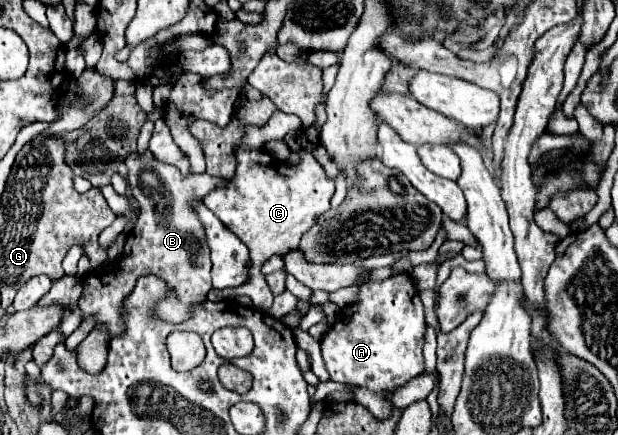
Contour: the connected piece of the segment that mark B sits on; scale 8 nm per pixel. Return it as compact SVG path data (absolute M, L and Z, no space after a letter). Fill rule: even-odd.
M136 152L130 154L126 166L130 168L128 178L134 198L140 204L140 218L134 226L134 236L130 236L128 242L130 252L118 262L106 264L102 272L100 268L92 270L82 280L82 296L78 300L82 320L94 316L96 326L106 326L108 340L114 338L114 334L122 334L122 302L126 294L134 290L134 282L140 276L154 274L174 290L174 298L158 302L158 318L166 322L186 322L190 318L190 306L202 306L206 302L206 294L212 290L210 248L206 246L206 232L202 230L202 224L198 224L198 216L190 202L194 202L194 198L202 200L210 190L226 184L226 180L206 172L184 176L178 168L158 162L150 152L144 156L138 156Z

